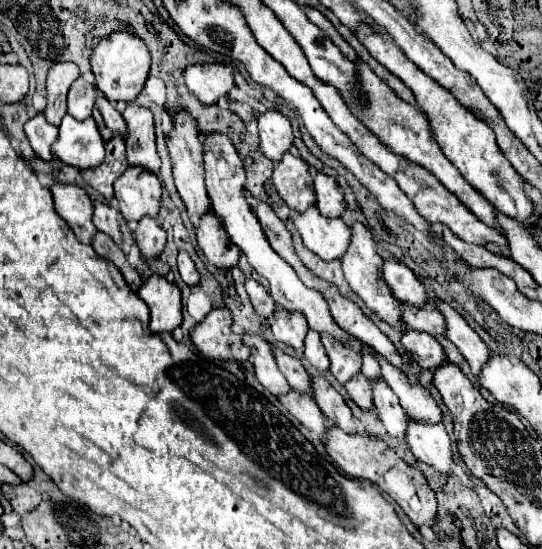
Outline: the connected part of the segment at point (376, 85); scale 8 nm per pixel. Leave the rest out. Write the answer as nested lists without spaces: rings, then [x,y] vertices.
[[[364,62],[358,64],[358,80],[360,80],[360,88],[362,88],[362,92],[364,92],[364,100],[368,100],[366,106],[364,106],[362,122],[382,140],[382,144],[386,144],[392,152],[396,152],[396,154],[400,154],[400,156],[404,156],[404,158],[408,158],[408,160],[424,166],[426,170],[430,170],[430,172],[442,182],[442,186],[446,186],[448,190],[452,188],[450,192],[452,192],[480,222],[484,222],[484,224],[488,224],[488,226],[494,226],[500,234],[504,234],[504,230],[500,230],[500,224],[498,224],[498,210],[492,206],[492,202],[488,202],[488,198],[484,198],[480,192],[476,192],[476,190],[464,180],[464,176],[460,176],[460,170],[444,156],[444,152],[440,152],[440,146],[436,144],[434,132],[432,132],[426,116],[424,116],[418,108],[402,102],[402,100],[388,88],[388,84],[386,84],[384,80],[380,80],[380,78],[368,68],[368,64],[364,64]]]

